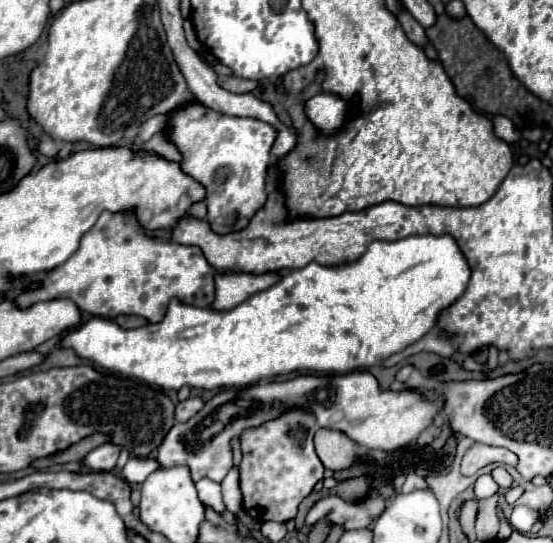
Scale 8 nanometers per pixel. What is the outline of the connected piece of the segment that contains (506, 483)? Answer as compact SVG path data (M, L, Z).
M495 466L495 468L491 470L491 476L493 476L493 480L495 480L503 490L513 488L513 476L507 472L505 466Z

